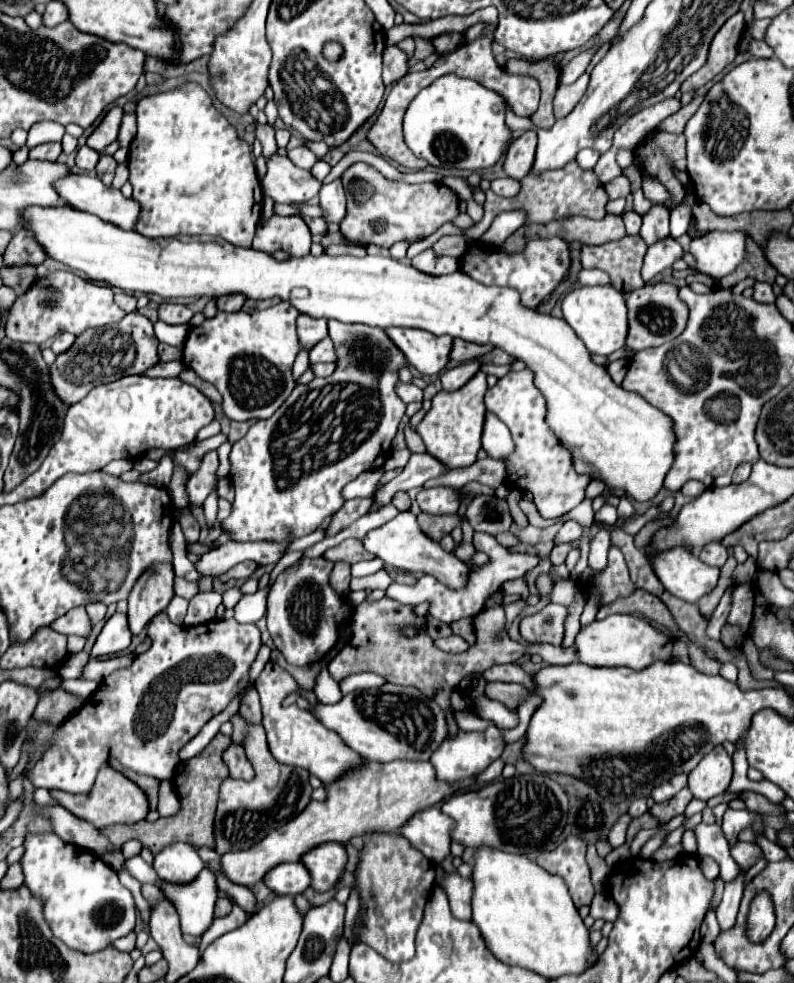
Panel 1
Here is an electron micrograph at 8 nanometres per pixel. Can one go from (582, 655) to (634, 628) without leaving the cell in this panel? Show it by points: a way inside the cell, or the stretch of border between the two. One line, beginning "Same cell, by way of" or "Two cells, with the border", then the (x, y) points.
Same cell, by way of (606, 637)

